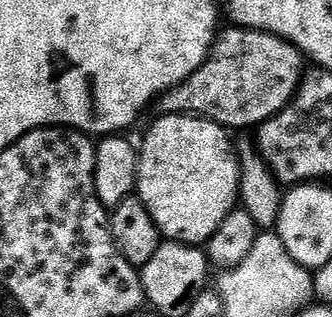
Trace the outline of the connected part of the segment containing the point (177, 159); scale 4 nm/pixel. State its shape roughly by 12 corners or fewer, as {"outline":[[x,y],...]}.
{"outline":[[162,114],[135,195],[166,240],[204,245],[239,203],[226,128]]}

